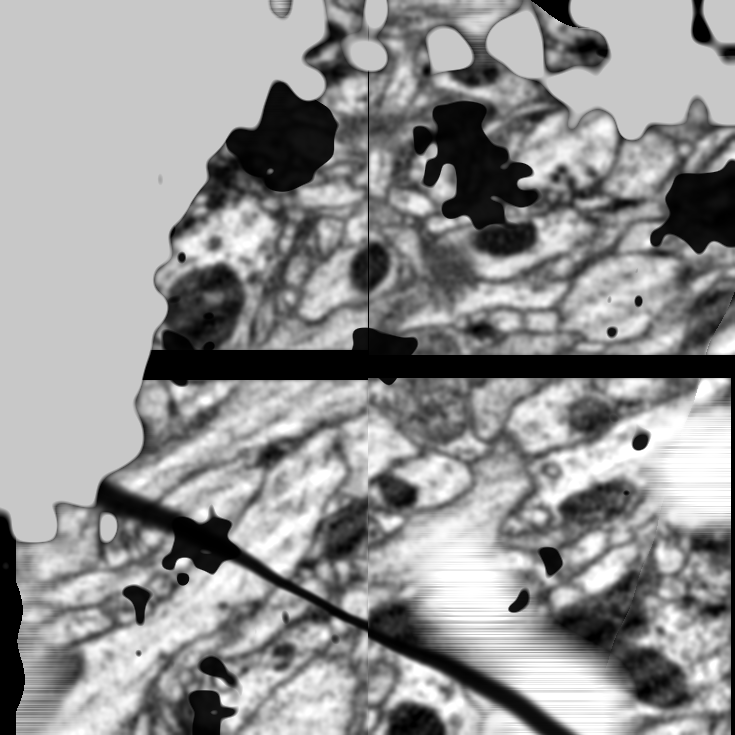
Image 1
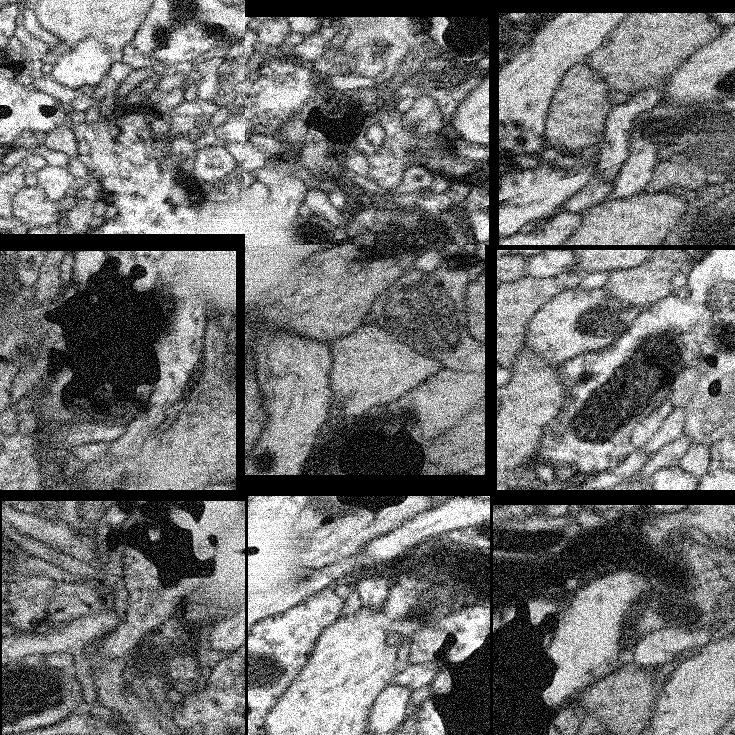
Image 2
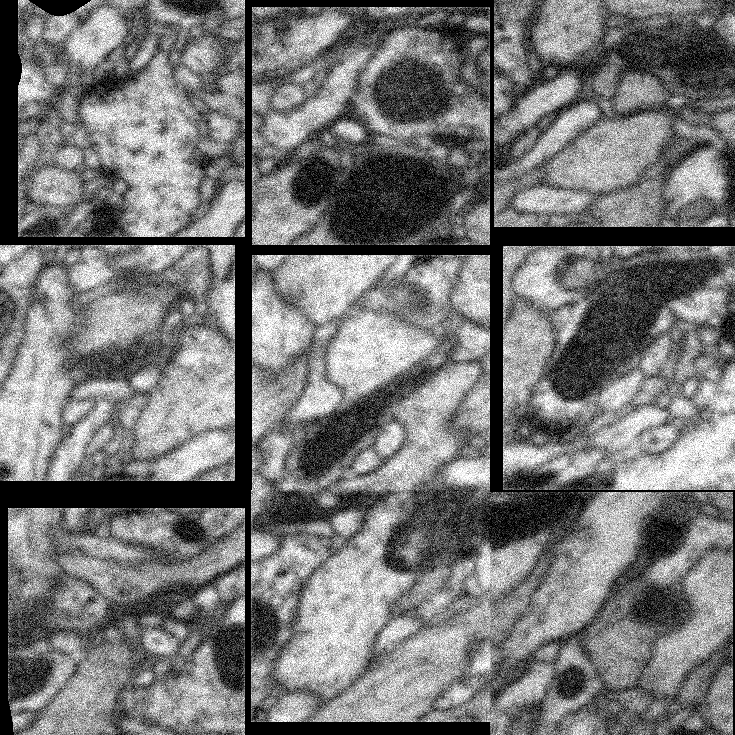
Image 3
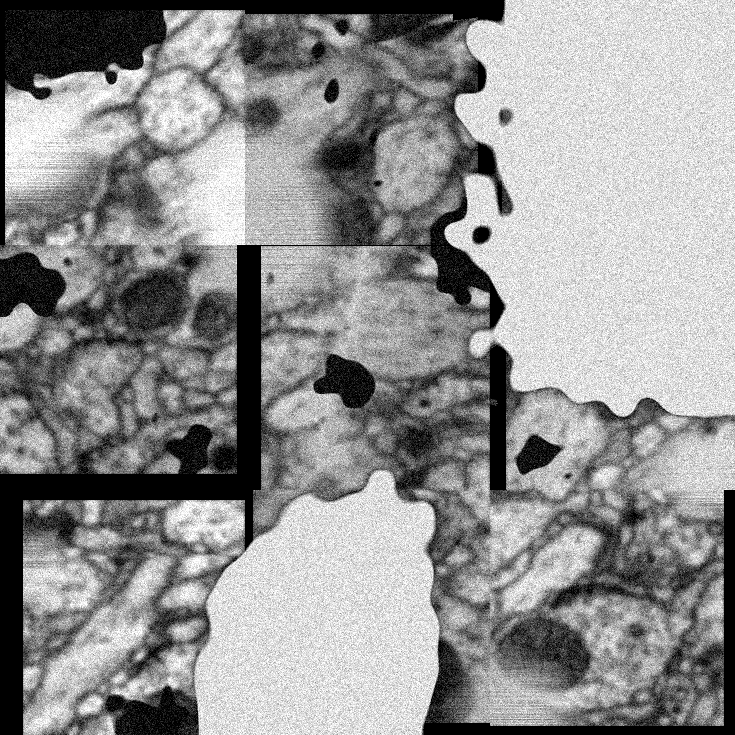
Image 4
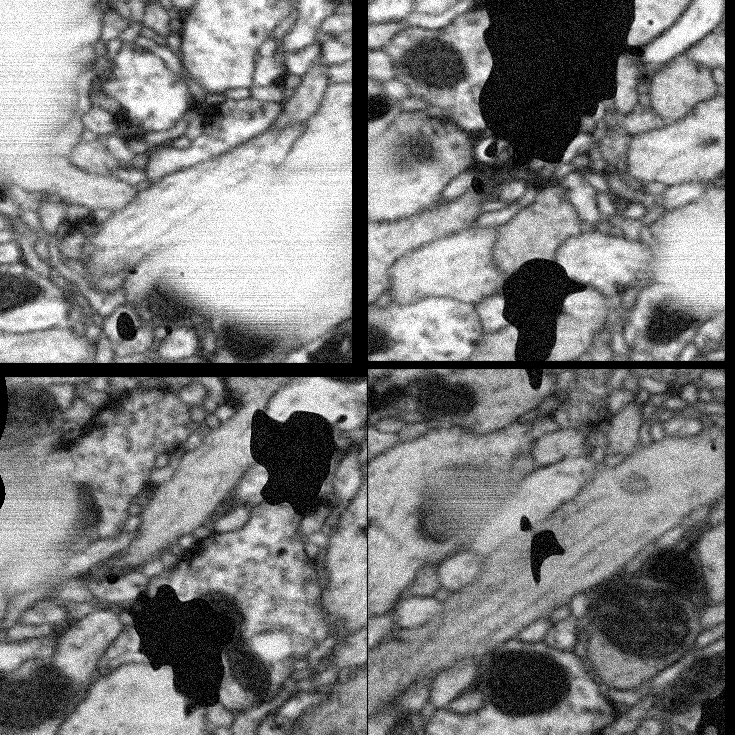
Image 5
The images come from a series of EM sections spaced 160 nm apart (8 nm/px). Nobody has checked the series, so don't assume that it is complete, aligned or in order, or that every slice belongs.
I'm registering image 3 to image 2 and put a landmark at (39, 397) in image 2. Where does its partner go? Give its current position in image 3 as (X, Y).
(9, 362)

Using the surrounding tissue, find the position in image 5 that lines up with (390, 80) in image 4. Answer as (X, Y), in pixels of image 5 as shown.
(709, 486)

